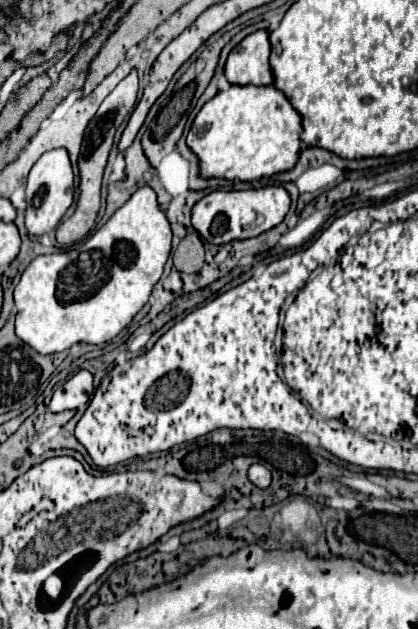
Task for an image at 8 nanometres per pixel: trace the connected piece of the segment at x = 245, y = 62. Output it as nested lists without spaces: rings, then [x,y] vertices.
[[[265,30],[249,34],[227,56],[225,78],[237,86],[271,84],[273,74],[269,66],[269,52],[271,52],[269,34]]]

